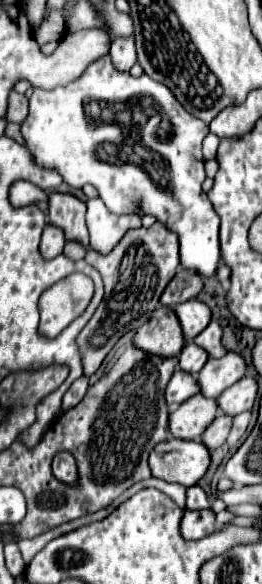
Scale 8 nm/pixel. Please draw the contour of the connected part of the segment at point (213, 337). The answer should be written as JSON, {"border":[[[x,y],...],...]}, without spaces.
{"border":[[[211,320],[209,326],[195,338],[195,344],[201,346],[211,358],[225,356],[225,348],[221,346],[221,326],[217,320]]]}

